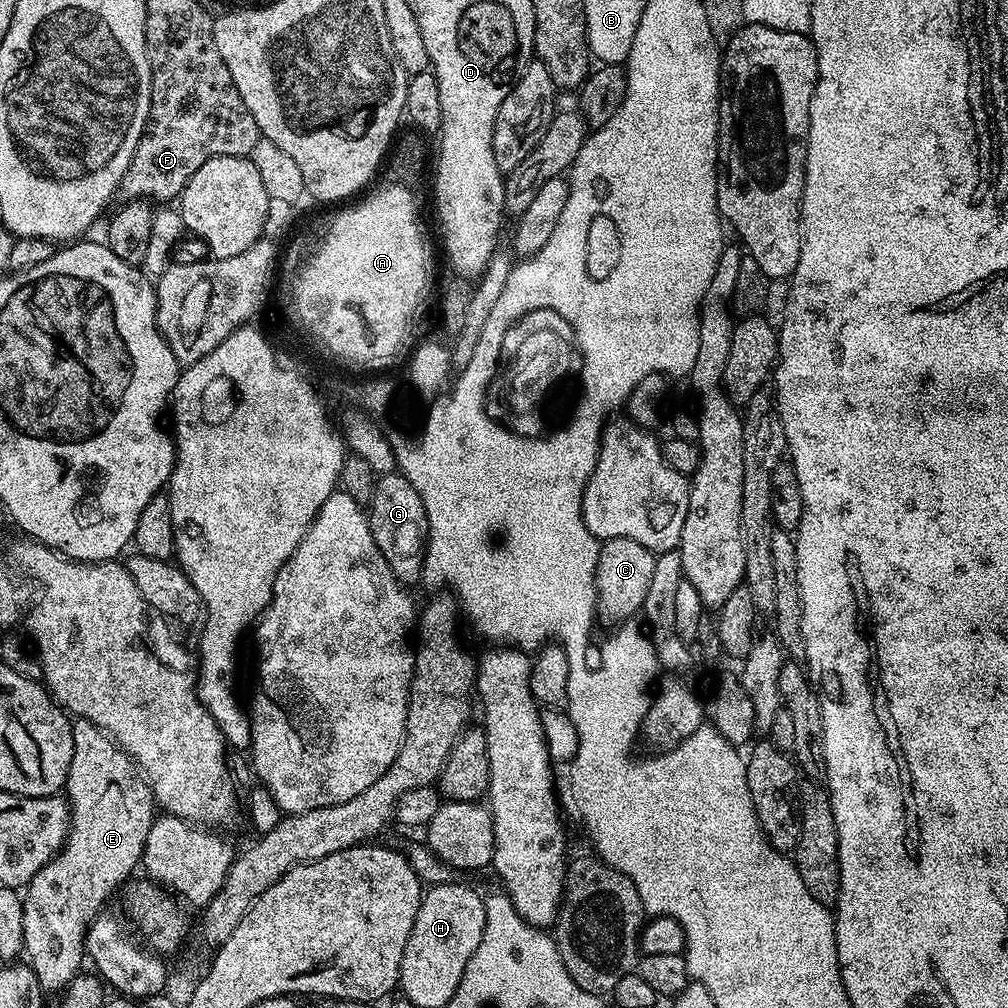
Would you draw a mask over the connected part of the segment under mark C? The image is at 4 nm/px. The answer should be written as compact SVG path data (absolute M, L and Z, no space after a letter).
M610 538L601 543L596 563L596 606L601 621L619 625L631 621L632 615L641 611L655 562L656 556L651 550L630 538Z

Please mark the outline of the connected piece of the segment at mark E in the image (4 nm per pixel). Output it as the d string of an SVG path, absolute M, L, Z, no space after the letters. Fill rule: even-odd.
M73 719L72 737L74 754L70 758L66 785L66 799L70 813L68 839L64 841L60 853L52 857L49 864L42 866L38 874L34 874L34 878L26 886L26 895L23 897L23 955L35 970L40 988L45 994L63 993L67 985L82 972L85 967L83 964L86 964L88 928L101 913L103 908L100 907L111 898L112 891L120 883L123 885L133 875L131 872L135 868L141 867L146 834L150 834L150 826L154 819L152 789L148 787L147 780L144 779L132 757L126 755L108 733L89 720Z

